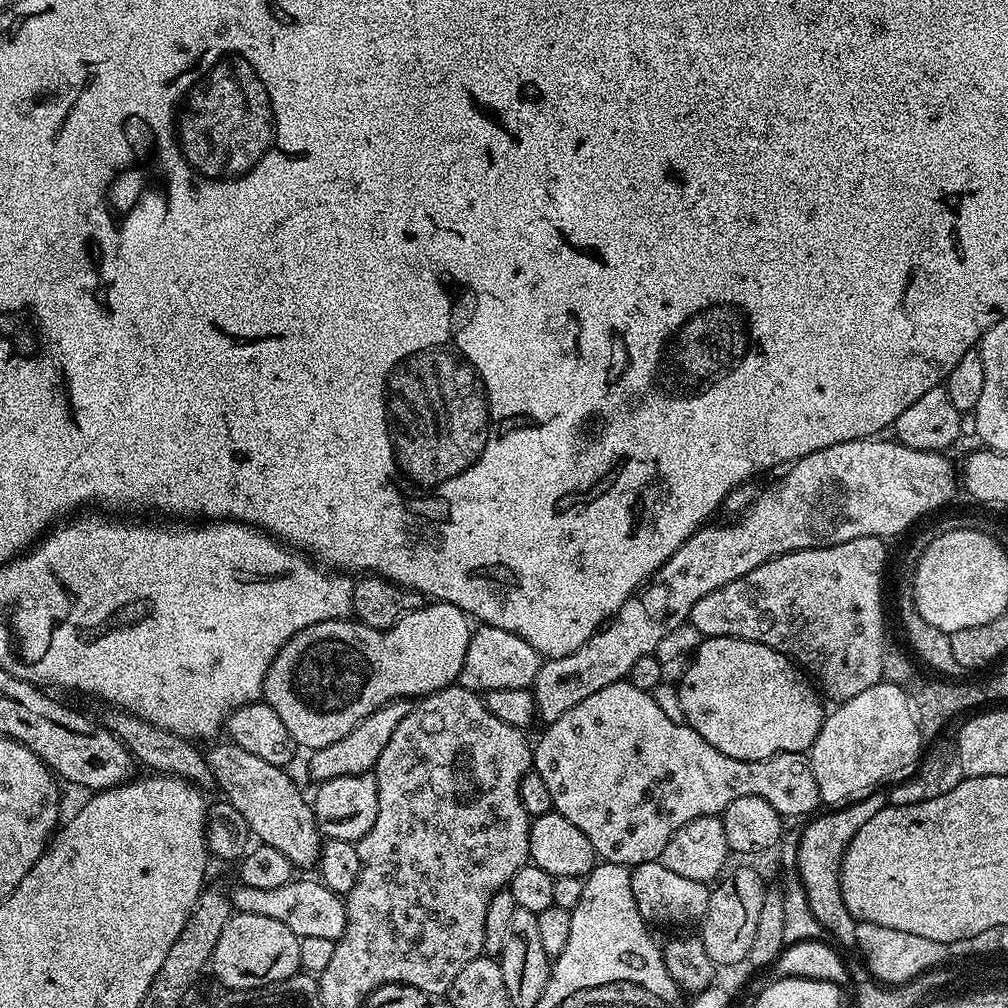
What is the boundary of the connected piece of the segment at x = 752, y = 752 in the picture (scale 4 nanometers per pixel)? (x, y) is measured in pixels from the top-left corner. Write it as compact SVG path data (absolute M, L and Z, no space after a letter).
M710 636L701 639L700 647L696 649L691 659L687 661L687 664L688 669L685 670L684 677L678 680L676 689L678 698L682 702L684 723L688 724L698 734L702 734L702 738L706 738L706 742L710 742L710 746L714 746L714 750L722 750L722 754L730 754L730 758L765 760L778 752L807 753L811 749L812 743L818 738L818 730L822 730L826 715L825 701L822 699L821 693L810 683L809 677L789 657L782 655L778 650L774 650L770 646L762 646L758 642L750 642L749 640L734 638L733 636Z

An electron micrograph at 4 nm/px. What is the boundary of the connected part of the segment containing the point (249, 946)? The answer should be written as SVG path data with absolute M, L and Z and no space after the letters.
M236 912L226 922L226 926L218 938L218 946L214 946L210 972L213 972L225 984L223 987L228 990L261 988L267 984L290 978L301 971L298 958L299 945L300 937L292 933L290 926L282 926L282 922L274 922L274 918L262 918L262 914Z

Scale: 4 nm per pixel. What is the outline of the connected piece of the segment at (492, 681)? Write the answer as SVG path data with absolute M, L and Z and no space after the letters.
M489 624L477 627L466 650L466 662L460 671L459 687L473 690L506 690L507 688L531 688L536 681L542 657L518 634L495 628Z

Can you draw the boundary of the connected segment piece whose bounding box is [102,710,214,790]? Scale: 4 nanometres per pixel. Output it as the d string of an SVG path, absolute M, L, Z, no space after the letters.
M108 710L108 713L102 717L102 723L105 728L115 732L117 738L128 747L128 753L132 755L133 761L148 767L145 769L165 776L177 776L178 779L187 780L201 790L213 787L214 779L207 755L203 751L199 752L196 749L199 747L193 741L187 740L185 736L179 736L170 730L154 726L134 714L119 710Z

